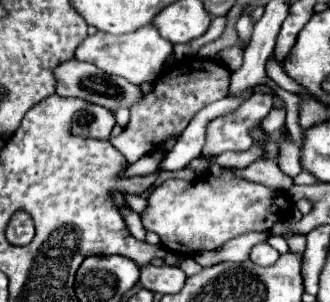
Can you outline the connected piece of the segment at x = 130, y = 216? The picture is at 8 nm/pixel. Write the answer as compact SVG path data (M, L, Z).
M121 208L119 209L121 215L123 216L127 228L130 234L138 239L139 241L146 241L146 230L142 226L140 215L134 211L127 211L132 210L130 208Z

